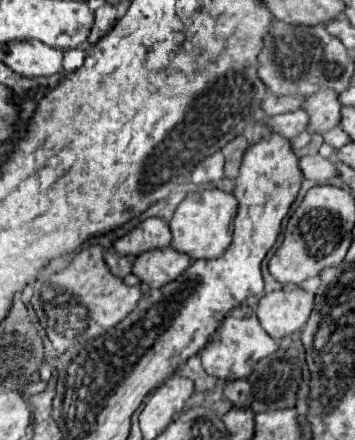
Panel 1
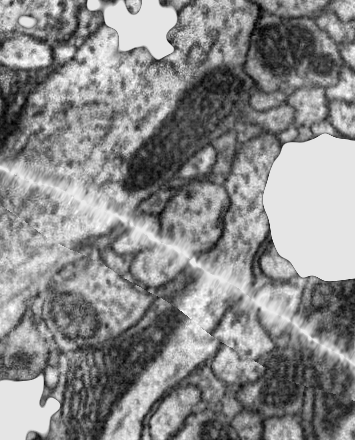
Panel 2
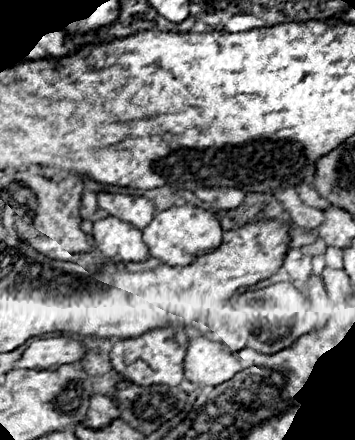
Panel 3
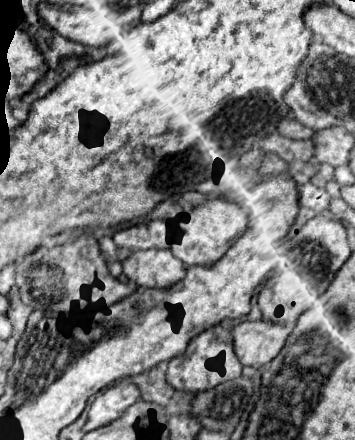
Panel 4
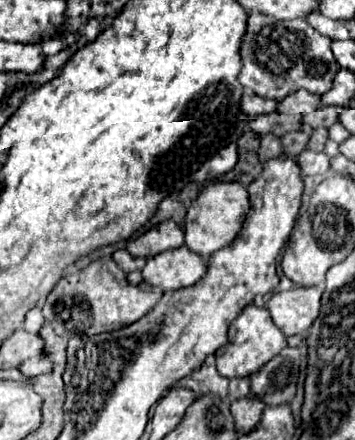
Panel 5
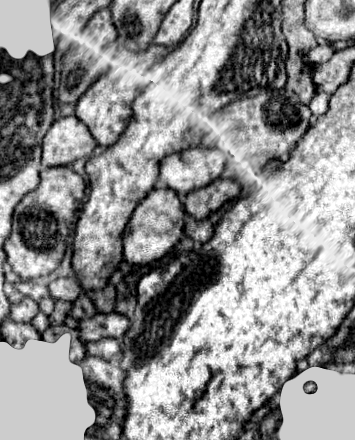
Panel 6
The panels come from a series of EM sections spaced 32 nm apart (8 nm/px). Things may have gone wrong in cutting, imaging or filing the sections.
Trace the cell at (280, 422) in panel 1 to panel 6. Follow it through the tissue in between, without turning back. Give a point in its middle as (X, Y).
(84, 1)

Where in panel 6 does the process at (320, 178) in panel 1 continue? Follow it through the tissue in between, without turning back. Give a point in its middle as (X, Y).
(64, 288)

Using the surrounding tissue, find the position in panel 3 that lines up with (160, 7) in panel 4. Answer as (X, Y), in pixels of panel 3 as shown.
(243, 23)

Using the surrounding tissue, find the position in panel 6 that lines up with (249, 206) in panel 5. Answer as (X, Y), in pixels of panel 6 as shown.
(121, 240)

